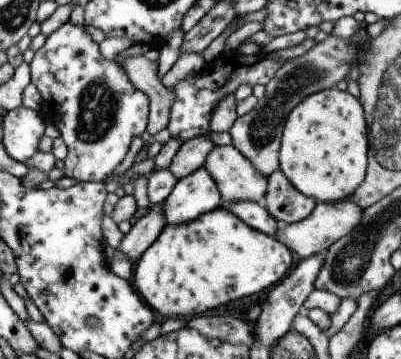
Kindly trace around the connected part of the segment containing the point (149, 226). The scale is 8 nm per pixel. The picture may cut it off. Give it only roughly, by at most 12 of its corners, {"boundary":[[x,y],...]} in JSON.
{"boundary":[[162,204],[132,221],[117,249],[133,264],[166,225]]}

